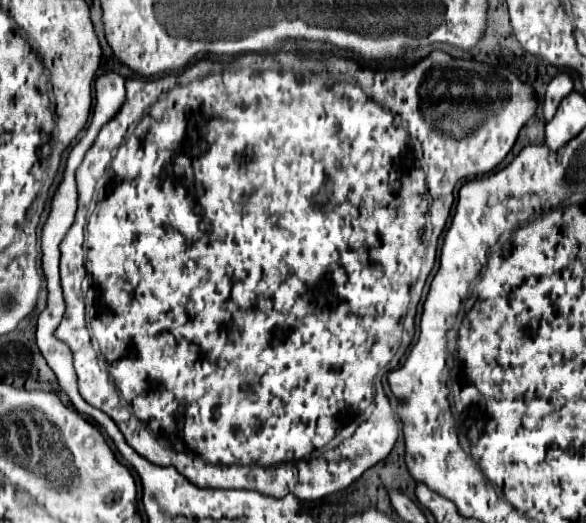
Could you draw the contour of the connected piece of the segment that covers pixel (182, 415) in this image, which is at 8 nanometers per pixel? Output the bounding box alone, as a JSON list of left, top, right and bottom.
[54,45,536,501]

